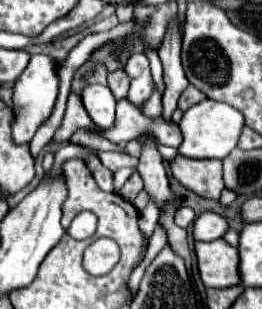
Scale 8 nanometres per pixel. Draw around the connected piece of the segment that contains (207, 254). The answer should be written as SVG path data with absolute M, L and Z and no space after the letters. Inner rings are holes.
M224 239L216 241L196 241L196 257L198 257L198 271L206 287L234 287L242 283L240 279L240 255L238 249L228 245Z

